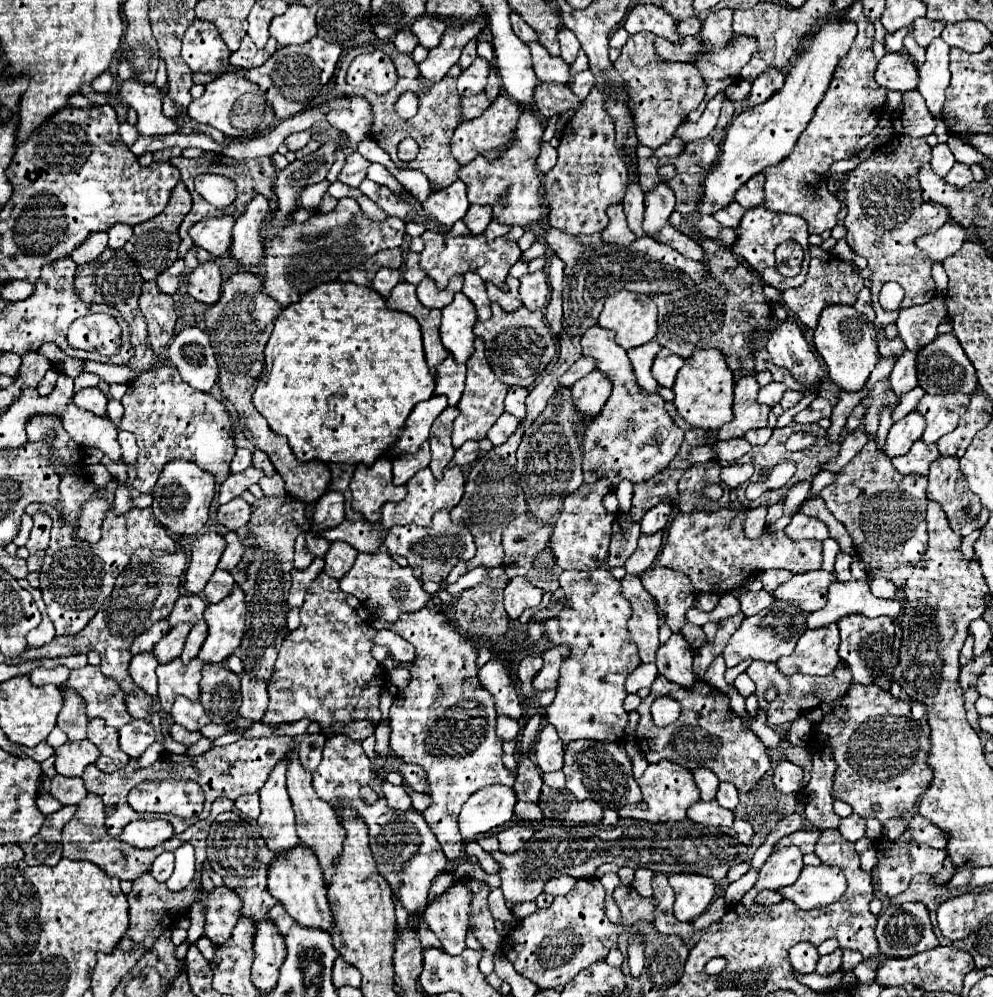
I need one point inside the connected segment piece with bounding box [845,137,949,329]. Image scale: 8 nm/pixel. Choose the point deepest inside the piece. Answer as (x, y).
(885, 212)

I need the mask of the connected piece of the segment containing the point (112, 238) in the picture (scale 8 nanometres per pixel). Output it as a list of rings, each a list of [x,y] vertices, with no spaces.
[[[119,223],[119,225],[113,225],[113,227],[107,231],[107,235],[109,235],[109,247],[111,247],[111,249],[123,249],[123,245],[131,239],[133,229],[131,229],[129,225]]]

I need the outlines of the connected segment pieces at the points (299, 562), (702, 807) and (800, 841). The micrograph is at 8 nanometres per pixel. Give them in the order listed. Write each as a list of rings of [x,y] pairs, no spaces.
[[[301,533],[295,541],[295,567],[305,569],[307,565],[311,565],[311,561],[313,561],[313,553],[307,549],[305,533]]]
[[[709,801],[709,803],[695,803],[687,809],[687,817],[693,823],[699,823],[703,827],[733,827],[735,815],[733,811],[727,811],[723,807],[717,805],[717,801]]]
[[[803,827],[801,831],[797,831],[797,833],[791,833],[791,835],[787,835],[787,837],[783,837],[781,841],[777,841],[777,845],[773,847],[775,851],[777,849],[783,849],[783,847],[791,847],[791,845],[797,845],[803,853],[811,853],[811,849],[813,849],[813,839],[817,837],[817,829],[815,827]]]

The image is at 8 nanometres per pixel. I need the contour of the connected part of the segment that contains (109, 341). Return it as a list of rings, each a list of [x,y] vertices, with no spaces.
[[[107,313],[85,315],[71,323],[67,331],[67,341],[75,349],[115,355],[121,347],[121,327],[115,317]]]

